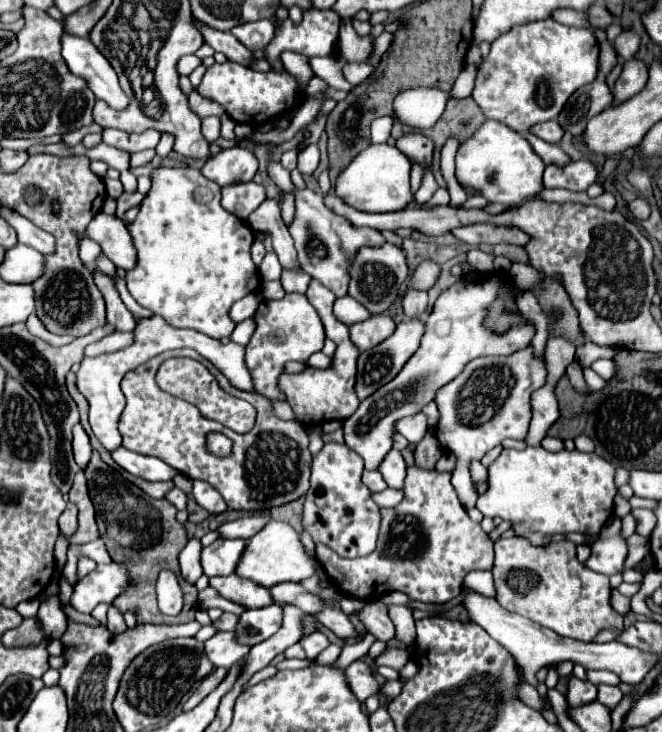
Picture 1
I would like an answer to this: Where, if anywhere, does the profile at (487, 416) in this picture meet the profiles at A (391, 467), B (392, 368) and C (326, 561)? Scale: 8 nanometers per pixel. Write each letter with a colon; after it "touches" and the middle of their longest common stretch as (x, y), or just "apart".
A: apart
B: apart
C: touches (455, 491)

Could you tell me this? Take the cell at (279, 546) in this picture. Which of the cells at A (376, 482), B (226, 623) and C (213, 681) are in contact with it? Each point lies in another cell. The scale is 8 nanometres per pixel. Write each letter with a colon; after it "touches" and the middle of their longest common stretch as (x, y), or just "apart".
A: apart
B: apart
C: apart

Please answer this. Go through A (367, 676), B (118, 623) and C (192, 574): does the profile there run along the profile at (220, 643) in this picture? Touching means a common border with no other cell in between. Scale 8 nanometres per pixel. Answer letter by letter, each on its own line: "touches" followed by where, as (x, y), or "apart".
A: apart
B: apart
C: apart

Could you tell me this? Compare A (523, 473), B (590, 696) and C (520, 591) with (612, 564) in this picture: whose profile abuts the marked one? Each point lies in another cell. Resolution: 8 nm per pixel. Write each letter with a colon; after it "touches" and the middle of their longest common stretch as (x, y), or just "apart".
A: touches (604, 524)
B: apart
C: touches (596, 571)

